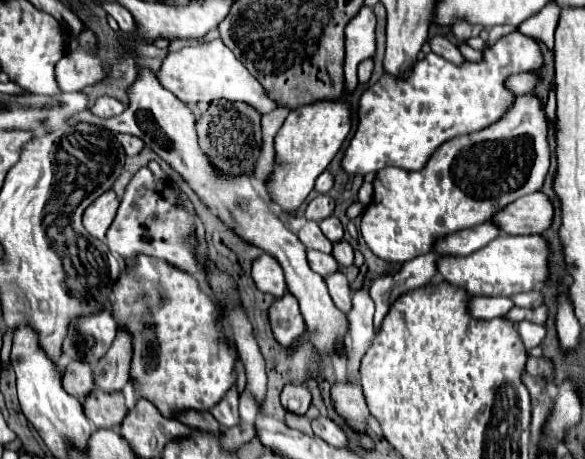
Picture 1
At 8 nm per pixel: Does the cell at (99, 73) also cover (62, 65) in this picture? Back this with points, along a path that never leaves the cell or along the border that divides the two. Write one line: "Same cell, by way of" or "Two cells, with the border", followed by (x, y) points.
Same cell, by way of (81, 80)

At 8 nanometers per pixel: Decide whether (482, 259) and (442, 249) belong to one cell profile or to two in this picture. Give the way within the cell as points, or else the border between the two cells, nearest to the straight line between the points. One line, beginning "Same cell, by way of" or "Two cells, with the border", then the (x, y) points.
Two cells, with the border (440, 257), (468, 256), (487, 246), (491, 240), (497, 239), (497, 236), (500, 236), (502, 233)

